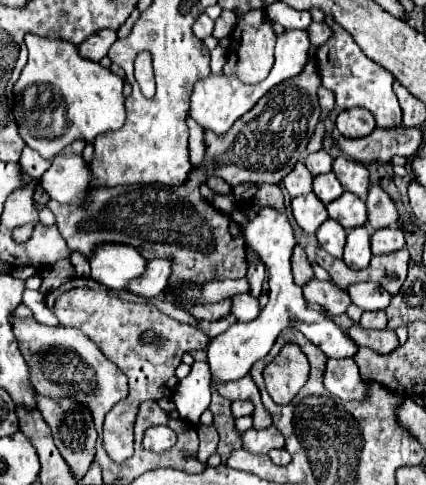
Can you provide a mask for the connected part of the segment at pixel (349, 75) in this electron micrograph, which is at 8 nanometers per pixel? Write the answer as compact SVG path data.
M326 17L326 23L334 29L334 37L318 49L316 61L318 61L318 73L320 73L322 85L336 95L336 105L340 109L366 107L374 115L378 127L382 127L382 129L400 127L402 109L392 91L392 83L394 83L392 73L386 71L382 65L370 61L364 55L364 51L356 45L356 41L352 41L352 35L348 31L344 31L340 25L336 25L330 17Z

